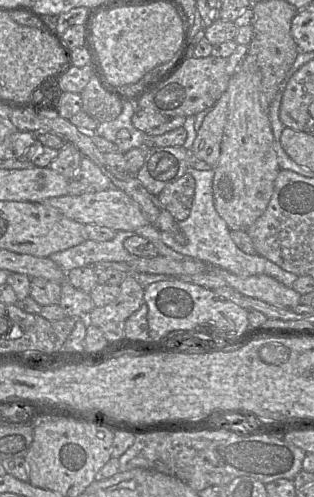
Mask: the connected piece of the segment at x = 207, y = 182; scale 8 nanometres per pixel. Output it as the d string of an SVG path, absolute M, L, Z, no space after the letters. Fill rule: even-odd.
M188 168L187 173L195 180L194 199L189 216L185 220L177 222L178 227L186 236L186 244L181 245L171 234L160 232L160 238L164 244L177 253L201 260L211 267L219 267L231 274L240 277L264 274L275 278L286 287L291 287L298 277L296 274L283 270L258 254L246 254L233 243L230 237L231 230L214 208L212 191L214 170L196 170Z

